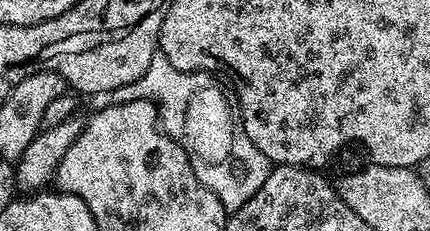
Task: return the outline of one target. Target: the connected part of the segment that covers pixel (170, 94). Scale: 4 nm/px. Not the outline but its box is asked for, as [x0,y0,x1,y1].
[106,57,270,213]

